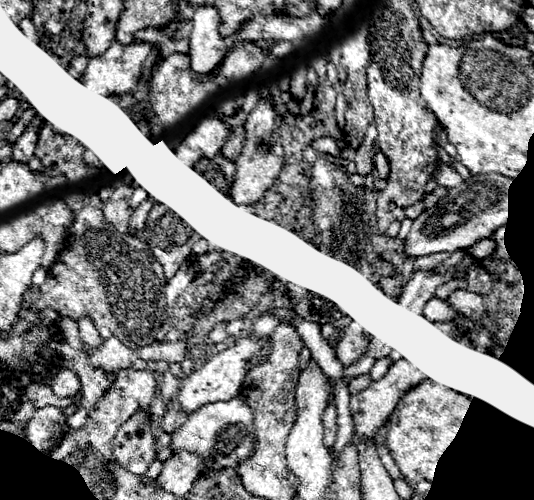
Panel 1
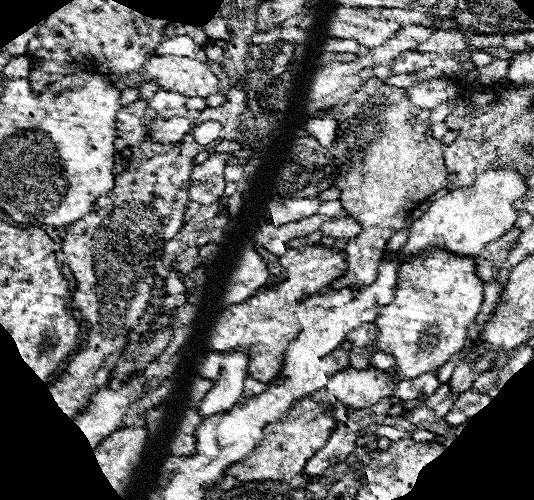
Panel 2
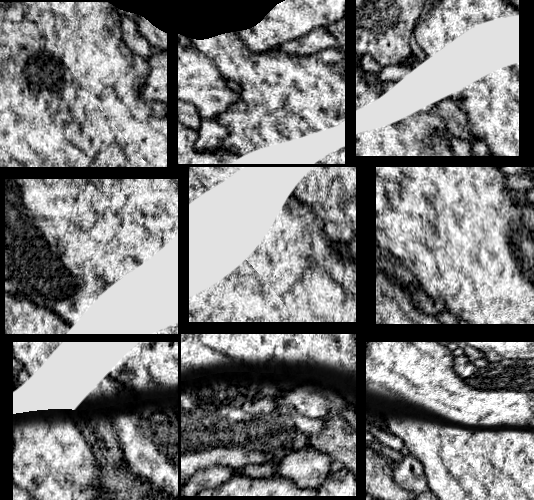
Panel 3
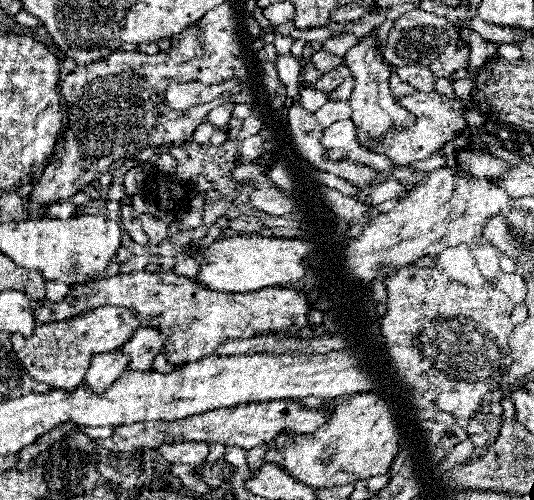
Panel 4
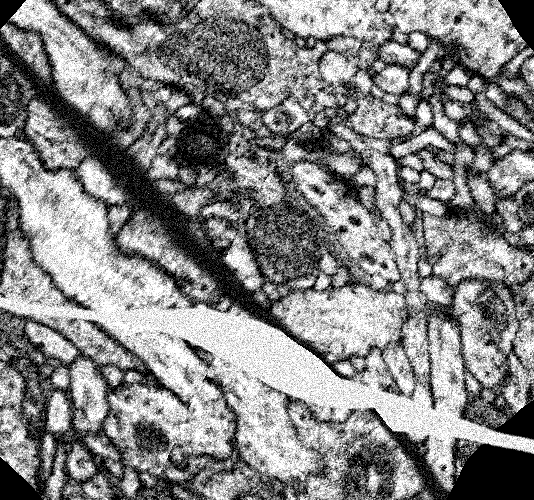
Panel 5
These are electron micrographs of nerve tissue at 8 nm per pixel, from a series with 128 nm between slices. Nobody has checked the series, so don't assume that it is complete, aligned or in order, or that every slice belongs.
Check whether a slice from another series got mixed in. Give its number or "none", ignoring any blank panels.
3

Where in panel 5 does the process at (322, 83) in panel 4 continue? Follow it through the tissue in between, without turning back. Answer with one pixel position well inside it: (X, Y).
(442, 171)

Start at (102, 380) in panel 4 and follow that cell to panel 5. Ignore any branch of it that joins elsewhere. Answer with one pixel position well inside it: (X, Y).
(93, 175)

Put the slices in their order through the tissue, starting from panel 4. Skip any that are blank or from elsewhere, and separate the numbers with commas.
4, 5, 2, 1

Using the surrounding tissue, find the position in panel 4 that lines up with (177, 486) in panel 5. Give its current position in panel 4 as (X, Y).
(404, 482)

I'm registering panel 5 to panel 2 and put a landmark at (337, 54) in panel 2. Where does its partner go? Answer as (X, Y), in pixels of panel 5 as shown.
(409, 270)

